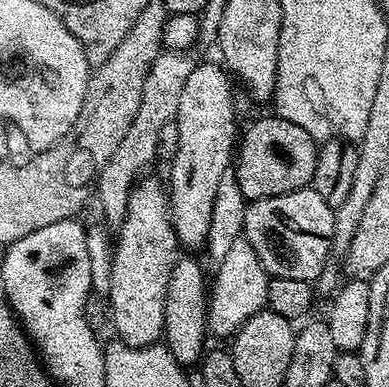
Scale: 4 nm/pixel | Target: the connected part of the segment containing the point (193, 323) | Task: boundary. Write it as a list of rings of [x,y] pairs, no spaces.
[[[190,254],[181,255],[176,266],[172,268],[172,278],[168,282],[168,291],[165,295],[164,302],[164,322],[163,339],[164,342],[176,358],[178,364],[185,368],[197,365],[202,359],[202,353],[206,350],[206,336],[208,337],[208,313],[209,313],[209,297],[208,297],[208,280],[204,278],[204,272],[199,262],[186,256]]]

